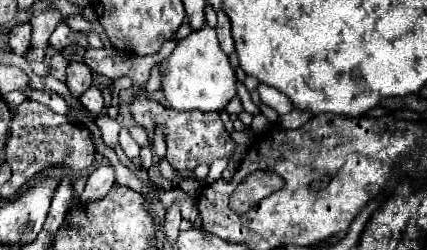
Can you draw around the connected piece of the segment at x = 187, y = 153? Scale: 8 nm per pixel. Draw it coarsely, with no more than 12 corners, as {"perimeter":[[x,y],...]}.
{"perimeter":[[144,96],[135,122],[157,128],[177,170],[231,156],[219,112],[177,112]]}

